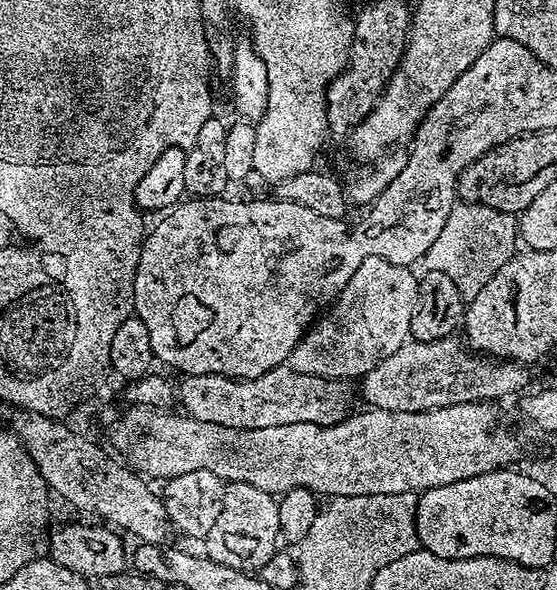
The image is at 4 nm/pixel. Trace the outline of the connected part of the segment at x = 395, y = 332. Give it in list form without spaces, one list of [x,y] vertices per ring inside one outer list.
[[[363,259],[355,275],[347,279],[347,287],[343,287],[343,291],[332,305],[314,320],[305,336],[301,338],[301,342],[293,348],[288,364],[303,375],[319,375],[330,379],[360,379],[367,371],[371,371],[371,367],[383,363],[387,355],[395,355],[395,351],[399,351],[399,347],[403,347],[406,341],[410,340],[409,328],[417,302],[419,280],[418,274],[415,275],[413,272],[410,266],[387,263],[387,259]]]

